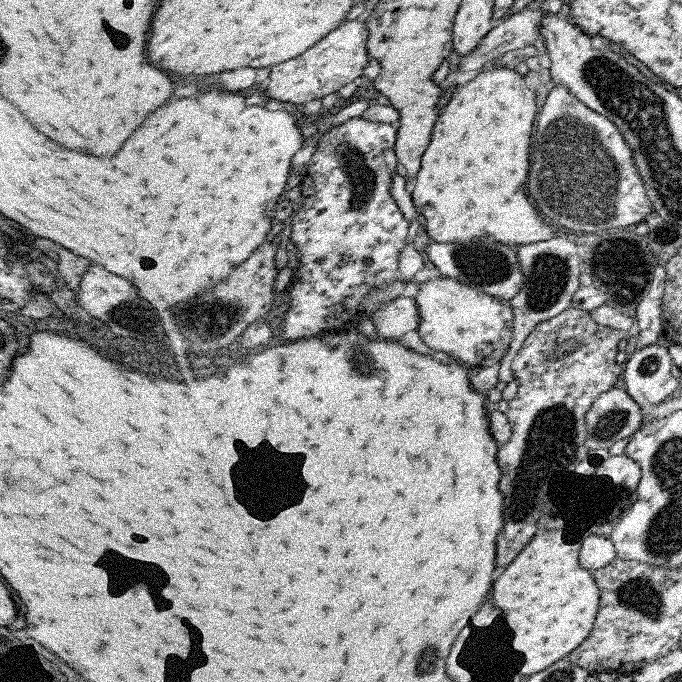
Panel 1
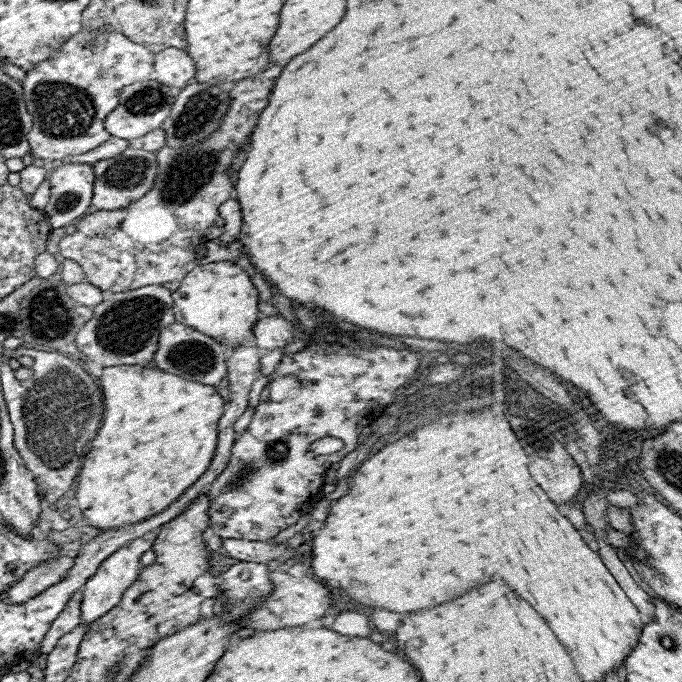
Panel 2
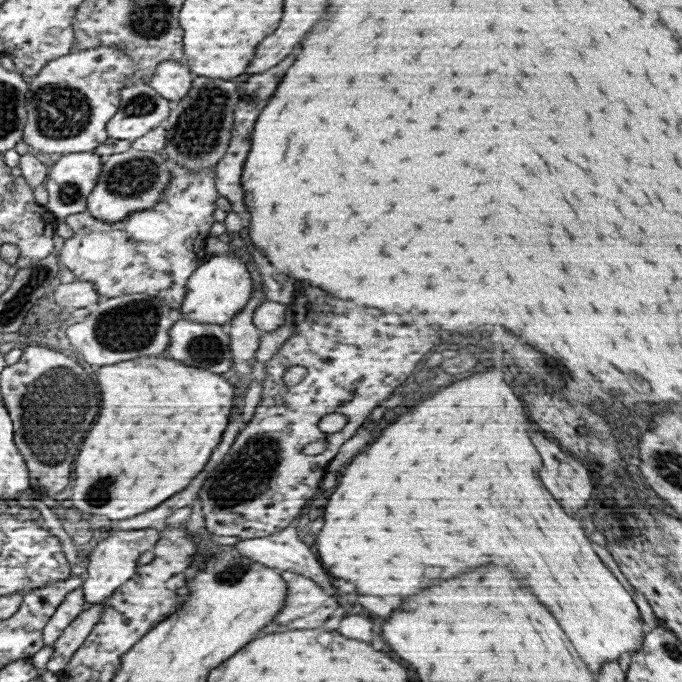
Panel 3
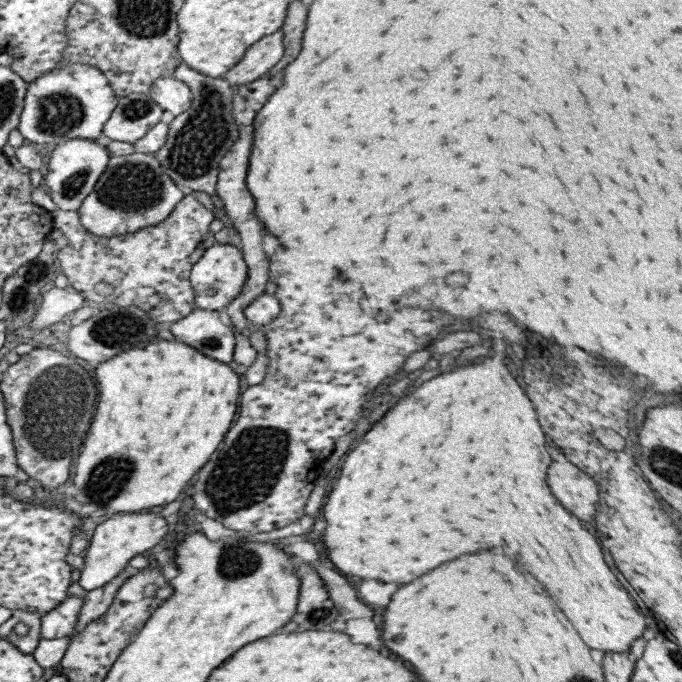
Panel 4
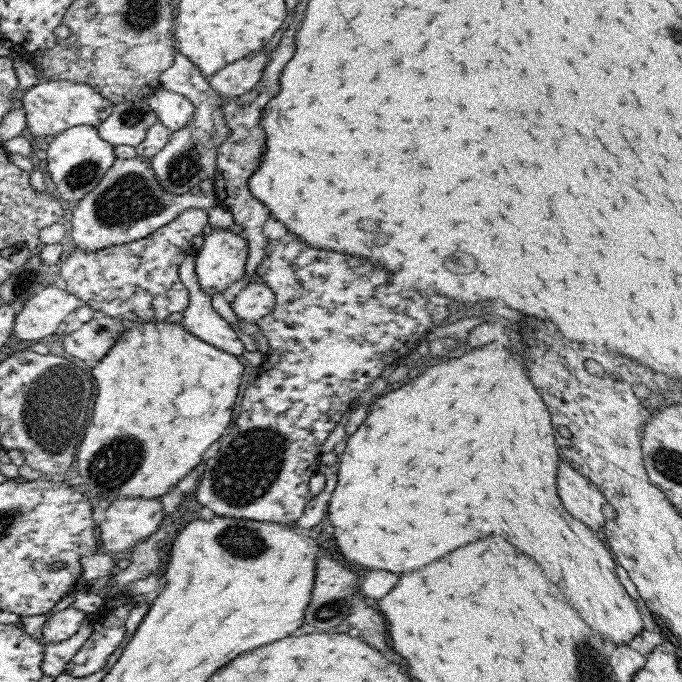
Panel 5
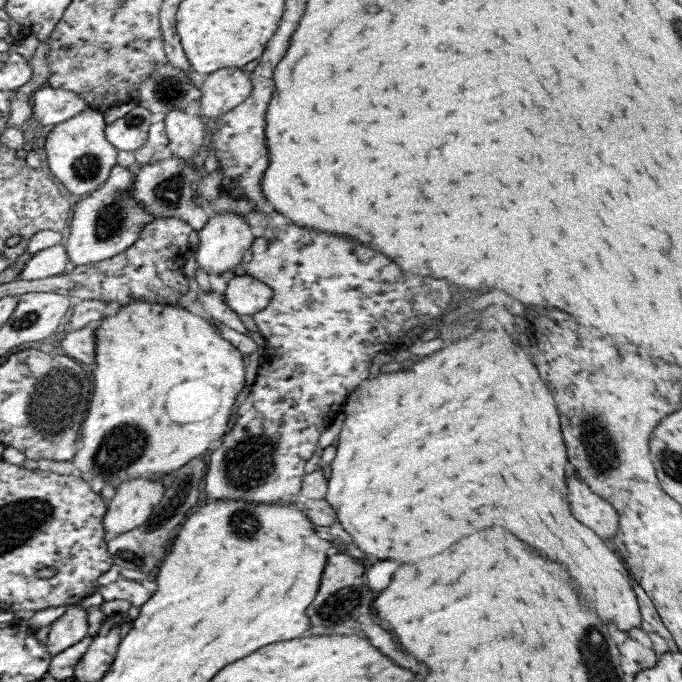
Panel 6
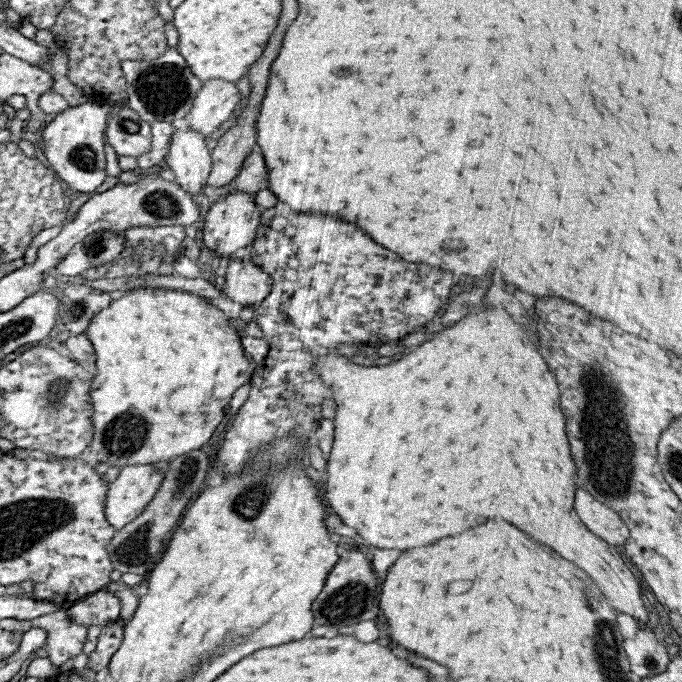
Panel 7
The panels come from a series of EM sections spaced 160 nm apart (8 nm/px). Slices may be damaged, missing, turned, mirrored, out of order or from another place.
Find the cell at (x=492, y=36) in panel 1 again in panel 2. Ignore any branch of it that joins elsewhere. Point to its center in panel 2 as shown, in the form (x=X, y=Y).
(x=43, y=576)

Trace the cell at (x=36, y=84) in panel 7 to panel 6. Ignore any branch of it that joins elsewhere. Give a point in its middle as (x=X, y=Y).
(x=7, y=71)

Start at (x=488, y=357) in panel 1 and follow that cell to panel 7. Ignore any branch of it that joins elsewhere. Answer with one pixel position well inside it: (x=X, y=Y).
(x=231, y=224)

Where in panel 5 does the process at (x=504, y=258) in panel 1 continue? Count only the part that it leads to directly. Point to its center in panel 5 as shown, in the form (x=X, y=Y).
(x=199, y=318)

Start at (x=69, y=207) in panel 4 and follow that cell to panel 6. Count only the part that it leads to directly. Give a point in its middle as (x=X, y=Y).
(x=78, y=155)

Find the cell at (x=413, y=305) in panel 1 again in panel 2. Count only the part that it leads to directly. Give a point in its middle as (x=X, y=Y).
(x=270, y=333)

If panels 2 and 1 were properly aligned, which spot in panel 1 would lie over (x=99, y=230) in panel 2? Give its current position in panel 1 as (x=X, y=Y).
(x=606, y=361)

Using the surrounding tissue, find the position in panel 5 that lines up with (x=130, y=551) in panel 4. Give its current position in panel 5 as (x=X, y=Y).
(x=130, y=551)

